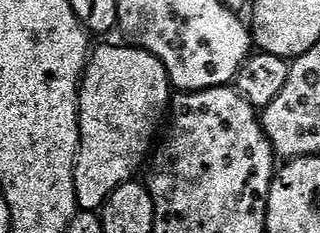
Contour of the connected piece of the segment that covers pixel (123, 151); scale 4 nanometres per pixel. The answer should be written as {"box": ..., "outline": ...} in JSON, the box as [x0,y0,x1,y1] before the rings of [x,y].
{"box":[72,44,174,211],"outline":[[[123,44],[100,45],[97,49],[95,46],[80,78],[80,141],[76,147],[72,182],[76,204],[84,211],[99,210],[110,191],[137,176],[140,164],[142,169],[146,158],[153,152],[158,137],[156,128],[159,125],[161,128],[174,93],[166,75],[166,67],[162,67],[157,57],[139,47]]]}

